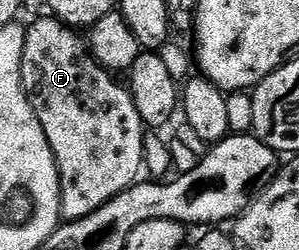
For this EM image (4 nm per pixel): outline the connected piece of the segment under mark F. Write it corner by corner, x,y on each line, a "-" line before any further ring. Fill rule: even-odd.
48,18
28,24
21,80
31,101
31,109
35,109
35,117
39,117
43,133
47,133
51,153
57,162
62,220
72,221
95,213
95,209
107,205
107,201
119,197
119,193
138,182
140,175
137,174
142,174
145,166
144,137
147,126
141,120
128,86
124,82
116,83
113,80
116,78
93,58
88,42
82,36
80,39
77,36
80,34
60,19

